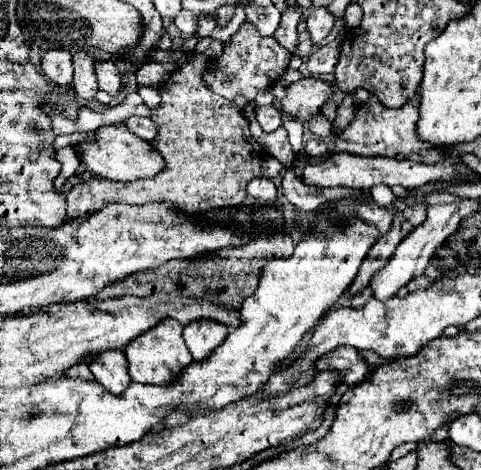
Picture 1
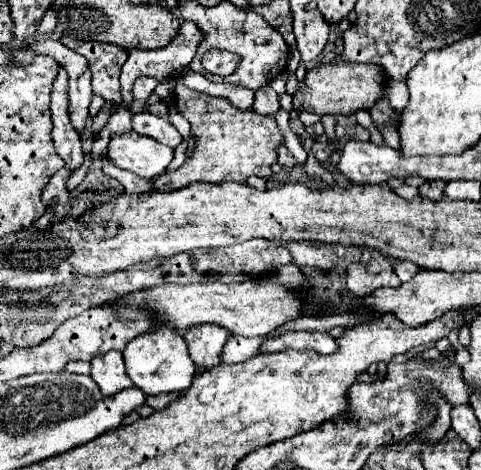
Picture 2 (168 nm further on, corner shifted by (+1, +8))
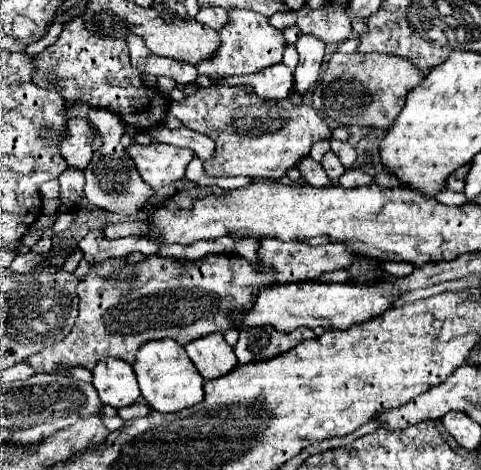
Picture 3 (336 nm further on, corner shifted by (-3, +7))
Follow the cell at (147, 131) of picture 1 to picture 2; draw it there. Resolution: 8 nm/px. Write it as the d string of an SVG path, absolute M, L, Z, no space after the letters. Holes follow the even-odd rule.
M139 112L131 118L131 124L133 124L133 130L137 134L143 134L143 136L149 136L161 144L167 144L171 148L177 148L179 142L183 142L183 136L179 138L179 132L175 126L169 124L167 116L155 116L155 114L149 114L149 112Z

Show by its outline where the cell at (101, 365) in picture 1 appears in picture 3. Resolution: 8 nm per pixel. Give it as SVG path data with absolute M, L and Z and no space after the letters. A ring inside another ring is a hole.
M107 357L95 365L93 385L101 401L111 407L133 405L141 395L133 367L117 357Z

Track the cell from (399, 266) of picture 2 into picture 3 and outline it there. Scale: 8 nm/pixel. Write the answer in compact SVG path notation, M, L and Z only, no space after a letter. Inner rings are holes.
M383 263L383 269L389 271L395 277L407 277L413 273L413 265L403 265L403 263Z

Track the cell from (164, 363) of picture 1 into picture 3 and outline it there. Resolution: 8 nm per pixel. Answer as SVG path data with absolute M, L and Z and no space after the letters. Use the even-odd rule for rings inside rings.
M163 339L163 341L149 341L139 347L139 353L133 361L133 371L139 381L141 395L149 403L151 409L173 413L185 407L193 407L203 401L203 377L191 363L185 353L185 347L177 341Z

